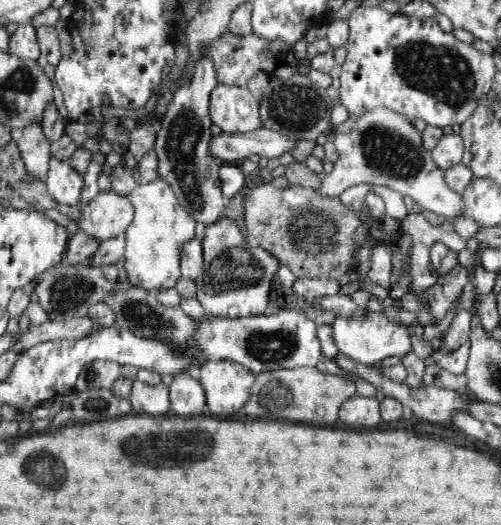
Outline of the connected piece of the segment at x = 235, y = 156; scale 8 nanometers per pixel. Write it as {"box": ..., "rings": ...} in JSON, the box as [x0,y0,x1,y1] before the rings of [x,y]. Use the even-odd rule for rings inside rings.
{"box":[210,128,296,164],"rings":[[[268,128],[242,134],[228,134],[217,132],[210,143],[212,152],[228,161],[237,164],[242,159],[251,155],[259,155],[261,159],[279,159],[286,153],[296,149],[296,140],[288,134]]]}

